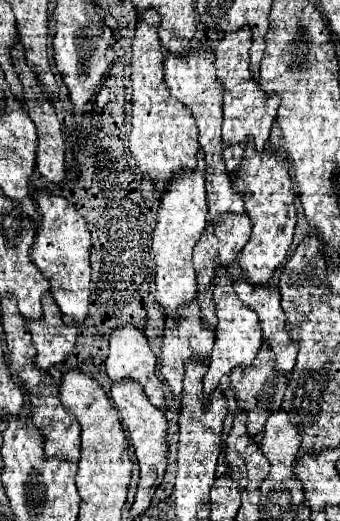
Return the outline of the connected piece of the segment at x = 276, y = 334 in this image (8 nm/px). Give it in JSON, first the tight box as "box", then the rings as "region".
{"box":[235,279,299,375],"region":[[[239,279],[239,281],[235,281],[235,291],[237,291],[239,299],[247,307],[253,307],[253,311],[259,315],[263,339],[277,357],[277,373],[289,375],[295,365],[295,357],[297,357],[299,349],[289,335],[289,327],[285,323],[285,313],[281,309],[279,289],[265,287],[265,285],[263,287],[251,285],[245,279]]]}

